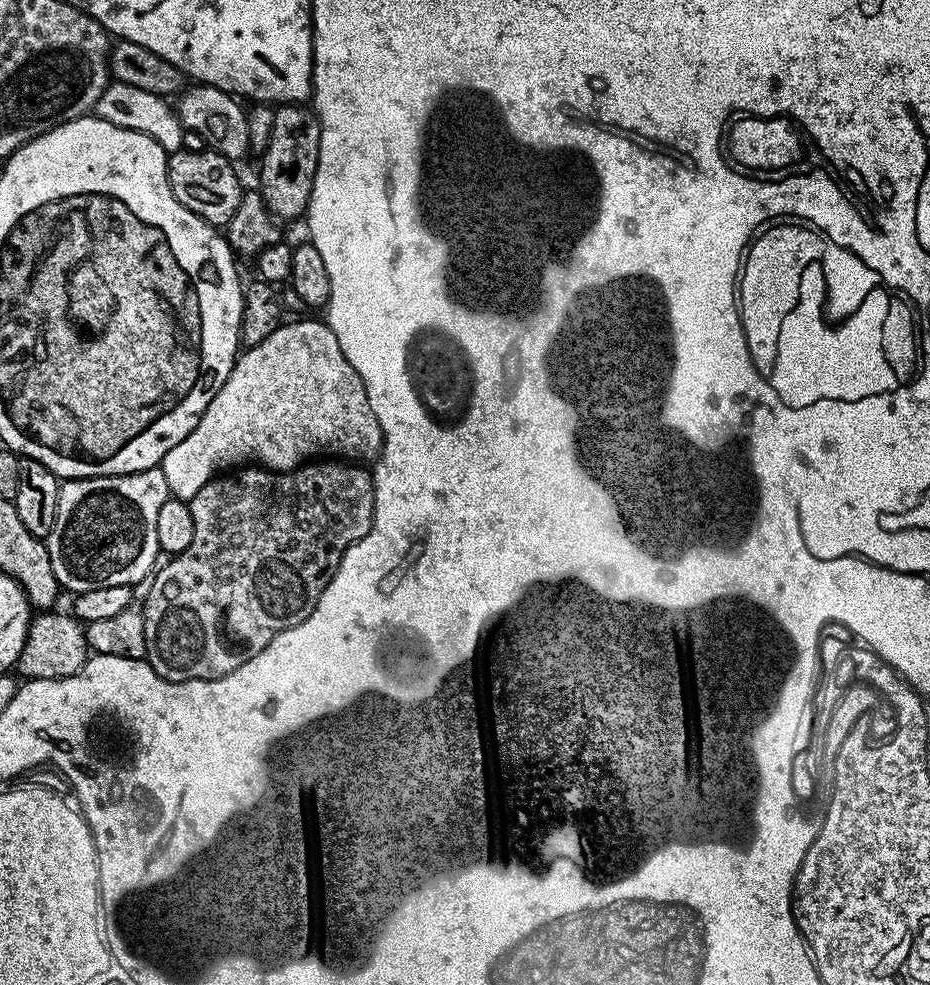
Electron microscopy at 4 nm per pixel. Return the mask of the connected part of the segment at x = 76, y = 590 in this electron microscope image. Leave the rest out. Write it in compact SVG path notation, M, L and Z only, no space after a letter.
M160 466L121 476L86 476L82 480L64 480L58 494L58 514L56 515L54 530L46 538L48 553L50 554L50 566L54 566L54 576L58 578L61 589L65 593L79 594L86 590L98 590L102 586L126 586L127 584L136 586L139 585L139 580L145 579L144 581L147 581L150 573L157 567L158 559L156 560L156 556L161 555L160 543L158 542L158 510L162 510L162 502L166 502L168 499L170 499L170 493L166 474L163 467Z

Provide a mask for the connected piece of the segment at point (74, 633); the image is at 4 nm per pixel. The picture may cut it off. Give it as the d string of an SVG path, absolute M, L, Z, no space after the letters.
M41 611L28 621L26 642L22 646L22 654L15 666L15 671L21 677L33 680L61 680L73 676L75 672L81 672L88 663L90 649L85 625L77 620L75 615L63 616L56 611Z

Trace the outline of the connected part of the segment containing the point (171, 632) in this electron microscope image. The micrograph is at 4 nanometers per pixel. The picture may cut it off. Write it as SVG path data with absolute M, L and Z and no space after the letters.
M308 462L290 472L273 472L263 466L244 466L231 474L220 474L206 482L206 486L198 490L196 497L187 501L194 518L194 542L190 542L186 550L175 553L169 559L172 560L169 564L161 563L155 569L147 585L148 597L142 600L146 618L146 659L149 666L163 680L179 684L187 680L217 680L219 676L238 670L238 666L266 650L266 646L270 646L270 642L275 636L282 634L282 630L290 630L303 622L316 608L322 590L326 590L326 586L334 578L346 550L358 543L372 528L372 519L376 513L376 482L373 473L364 468L367 467L356 462Z

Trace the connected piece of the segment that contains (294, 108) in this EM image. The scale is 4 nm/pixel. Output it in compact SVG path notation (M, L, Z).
M281 104L275 109L276 117L266 133L268 145L264 148L264 161L260 164L258 191L270 211L284 222L305 215L318 166L320 121L311 107L304 107L308 106Z

